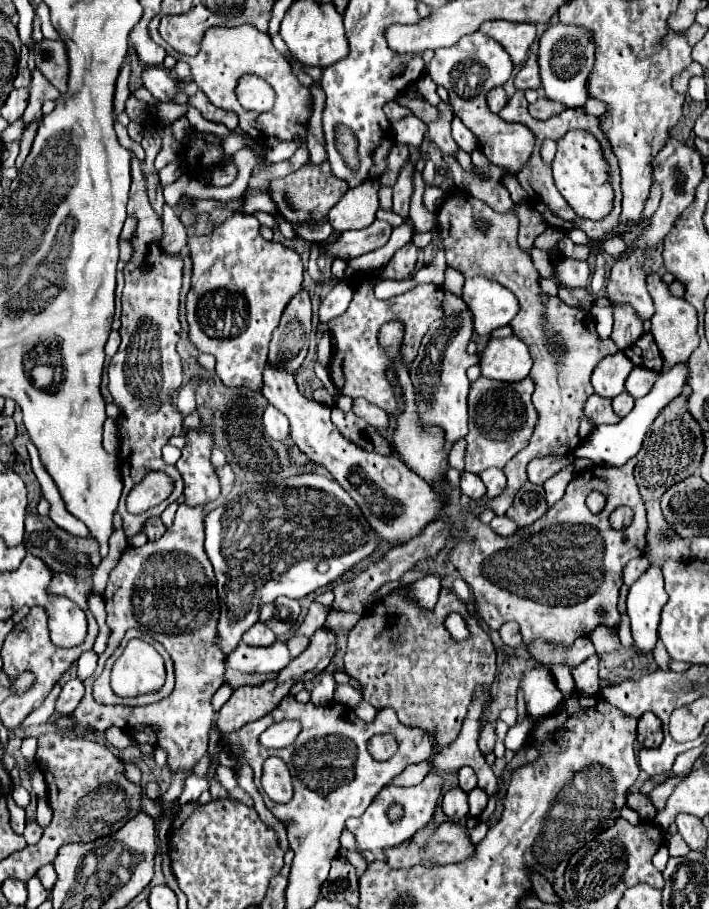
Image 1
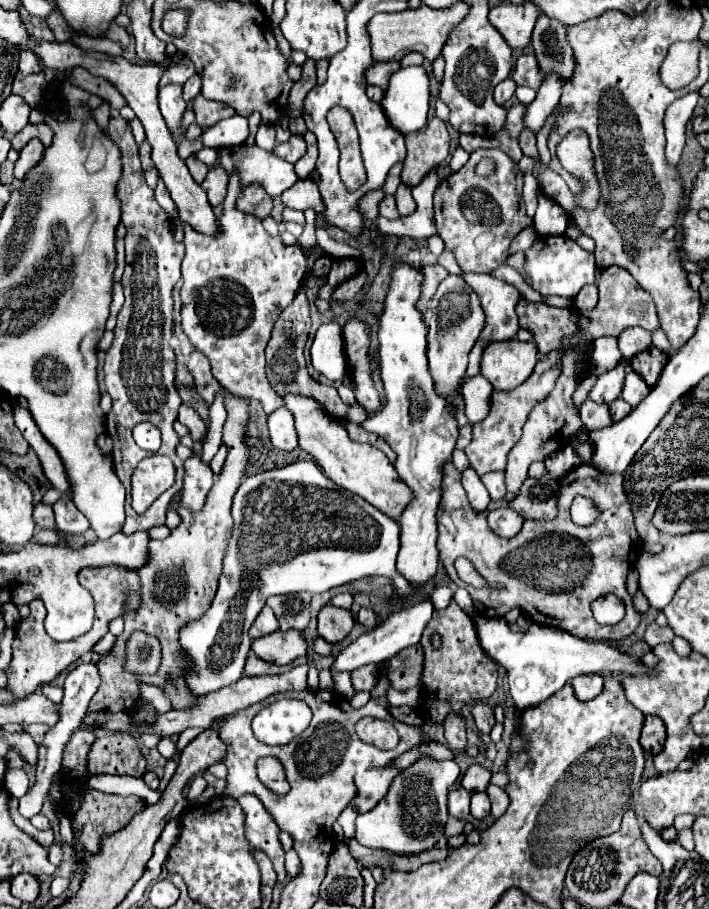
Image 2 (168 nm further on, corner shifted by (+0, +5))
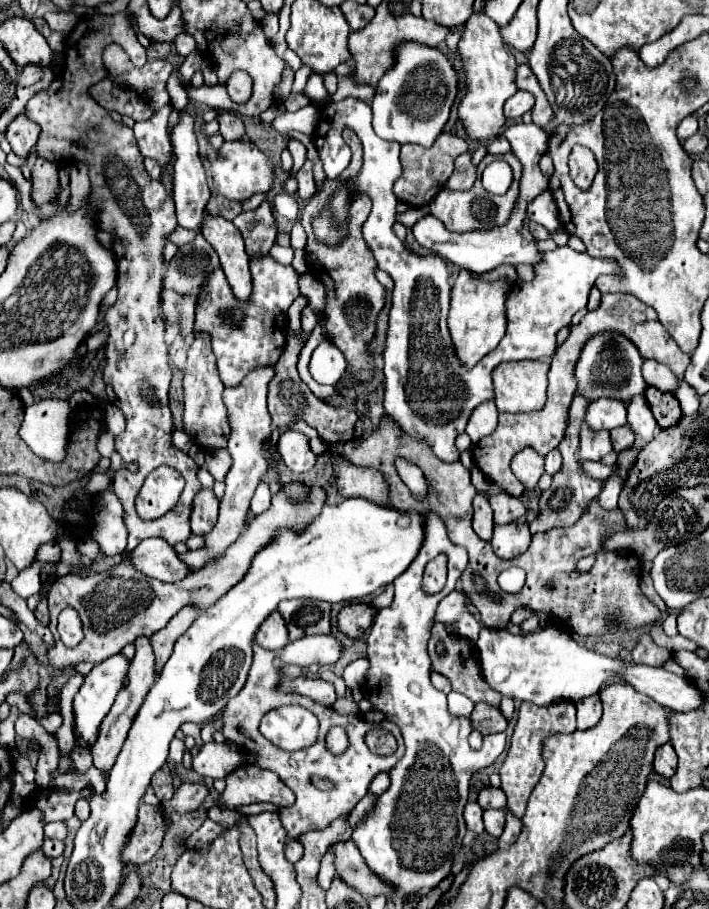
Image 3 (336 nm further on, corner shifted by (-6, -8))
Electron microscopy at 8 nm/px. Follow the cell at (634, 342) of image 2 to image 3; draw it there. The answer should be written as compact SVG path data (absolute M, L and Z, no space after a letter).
M643 359L643 379L661 391L675 393L677 389L677 377L671 373L671 369L667 369L667 365L659 361Z

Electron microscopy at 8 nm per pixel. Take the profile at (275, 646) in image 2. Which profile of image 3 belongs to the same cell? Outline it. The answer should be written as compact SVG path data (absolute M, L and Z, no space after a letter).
M315 635L291 641L279 653L281 663L301 667L309 667L313 663L321 667L333 665L339 657L341 657L341 643L333 635Z

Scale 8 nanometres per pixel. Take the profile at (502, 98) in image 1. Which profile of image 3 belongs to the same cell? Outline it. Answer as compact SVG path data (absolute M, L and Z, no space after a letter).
M517 91L513 97L509 97L505 101L505 117L507 119L517 119L521 117L525 111L529 111L535 103L535 97L527 91Z

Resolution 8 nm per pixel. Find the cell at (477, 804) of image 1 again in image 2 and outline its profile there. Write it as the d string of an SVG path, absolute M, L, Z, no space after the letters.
M475 792L471 796L471 816L481 820L481 818L485 818L489 814L489 810L491 810L489 796L485 792Z

